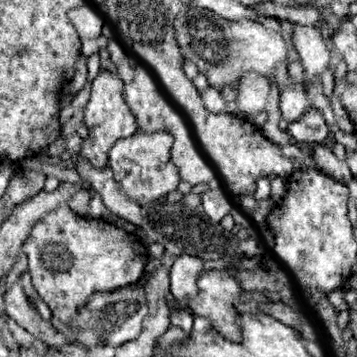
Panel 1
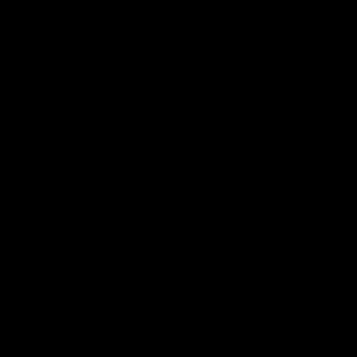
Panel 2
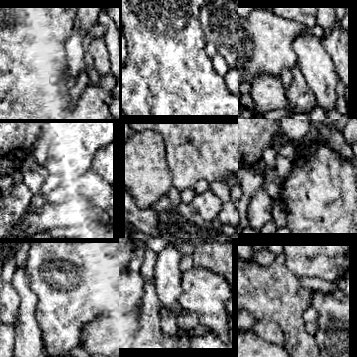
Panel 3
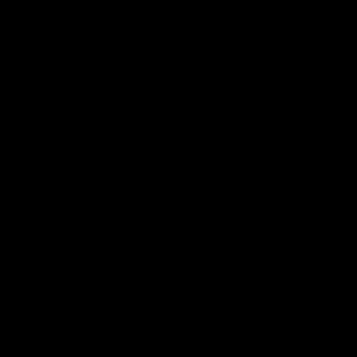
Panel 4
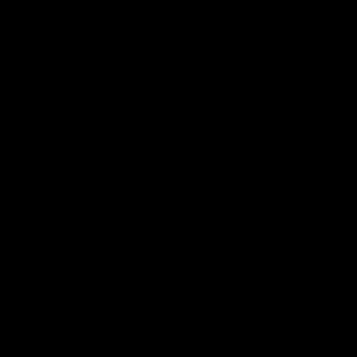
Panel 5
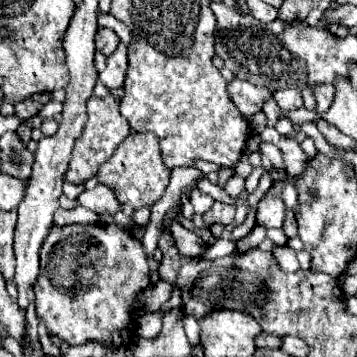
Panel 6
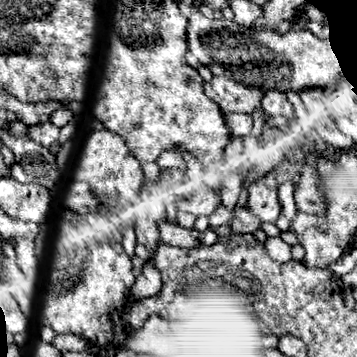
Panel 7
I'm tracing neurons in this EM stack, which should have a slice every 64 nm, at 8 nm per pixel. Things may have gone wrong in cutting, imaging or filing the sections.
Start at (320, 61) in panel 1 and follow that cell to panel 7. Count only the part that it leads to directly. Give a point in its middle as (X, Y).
(348, 116)

